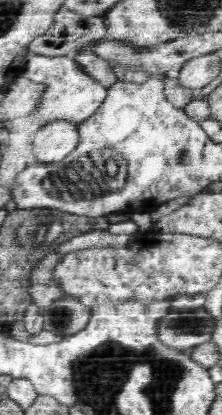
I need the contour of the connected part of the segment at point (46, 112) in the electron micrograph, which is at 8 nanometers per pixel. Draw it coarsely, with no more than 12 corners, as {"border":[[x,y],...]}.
{"border":[[29,53],[22,75],[43,84],[28,119],[77,124],[107,87],[72,55]]}

